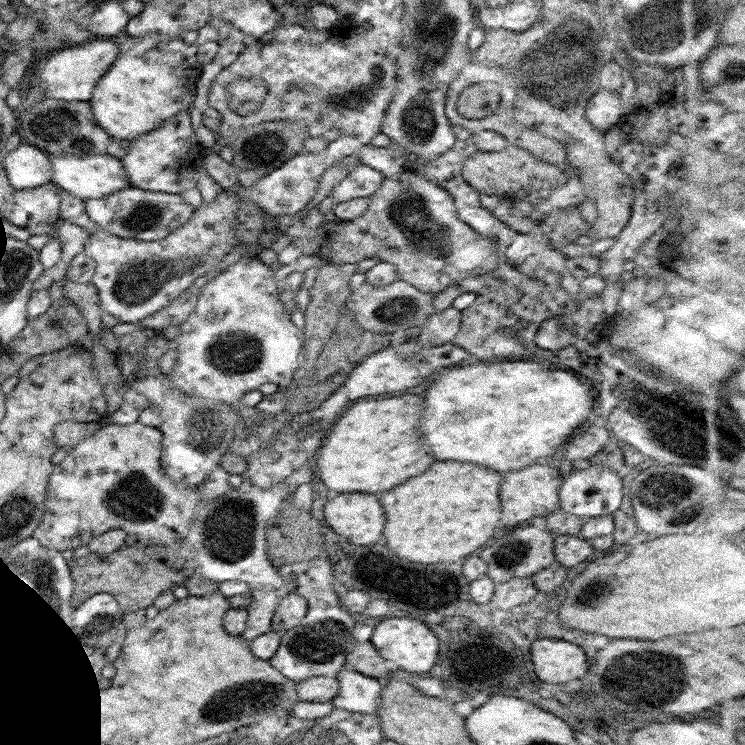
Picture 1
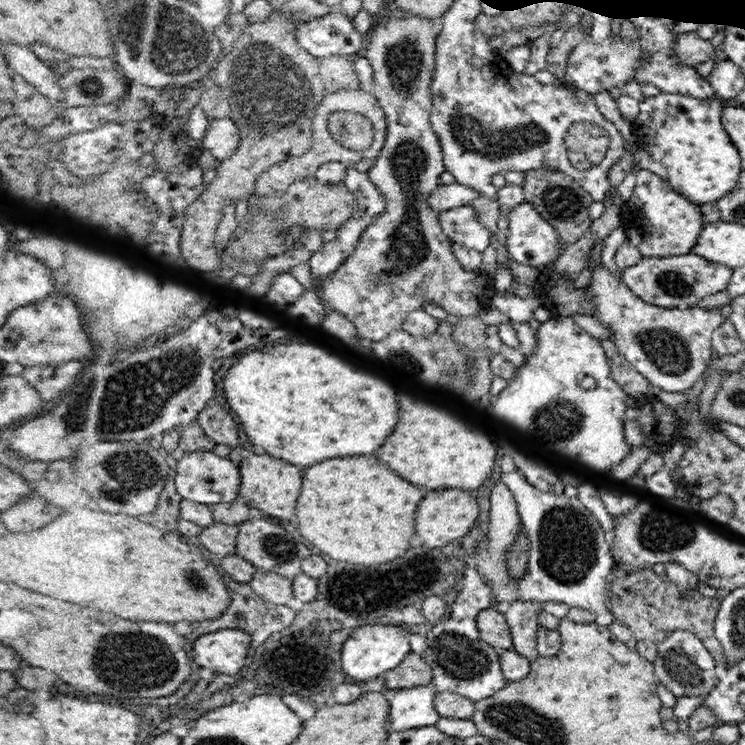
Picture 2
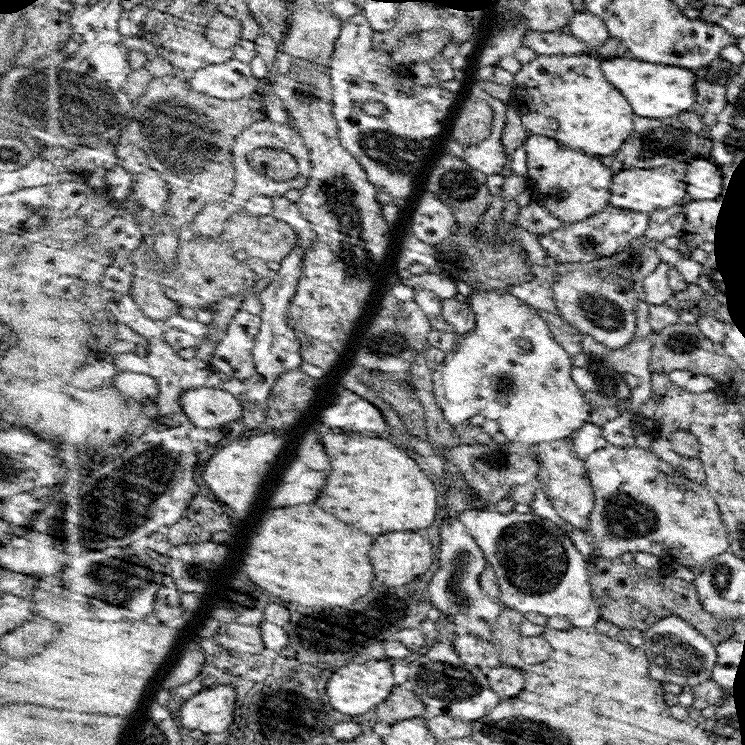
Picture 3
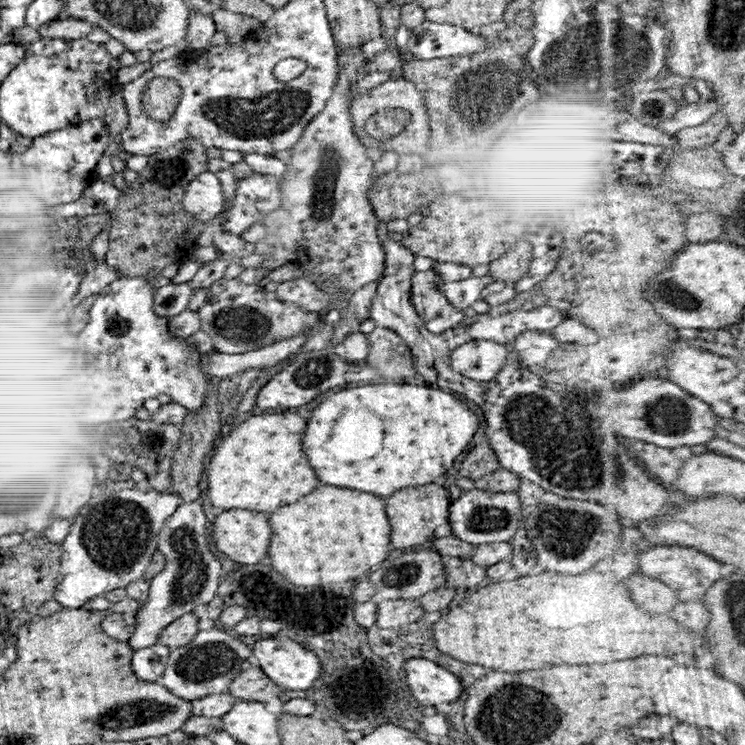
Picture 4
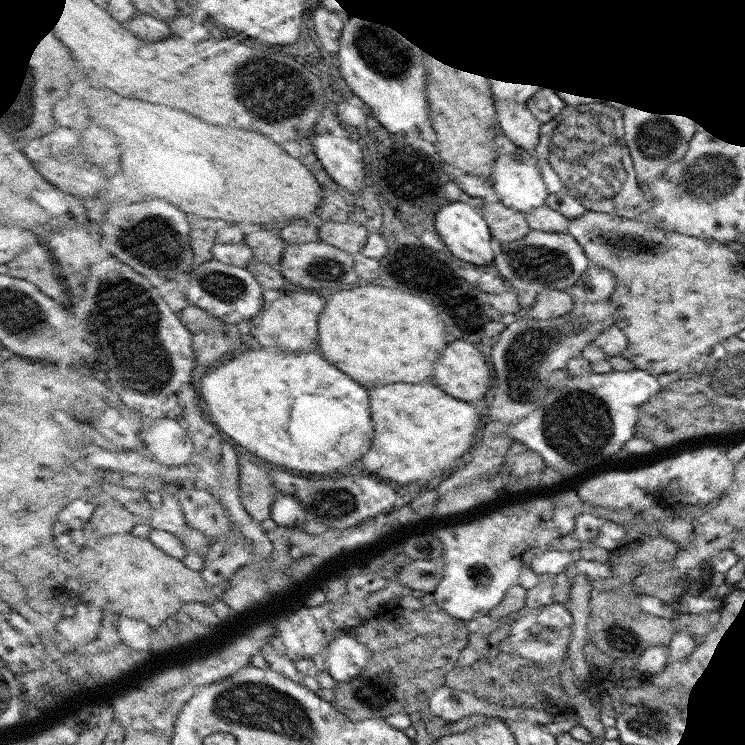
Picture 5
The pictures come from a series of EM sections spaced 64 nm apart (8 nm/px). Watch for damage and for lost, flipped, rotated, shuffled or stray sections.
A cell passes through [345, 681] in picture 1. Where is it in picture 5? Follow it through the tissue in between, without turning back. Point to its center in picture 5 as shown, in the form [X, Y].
[516, 178]

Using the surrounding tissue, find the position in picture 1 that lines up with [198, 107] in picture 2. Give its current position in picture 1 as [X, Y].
[629, 85]

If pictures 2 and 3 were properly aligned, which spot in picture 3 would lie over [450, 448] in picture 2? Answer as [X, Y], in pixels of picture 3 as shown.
[386, 494]

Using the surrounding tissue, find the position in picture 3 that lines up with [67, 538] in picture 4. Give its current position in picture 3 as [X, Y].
[585, 558]

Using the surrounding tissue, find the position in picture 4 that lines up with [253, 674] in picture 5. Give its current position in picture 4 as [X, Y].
[282, 140]

